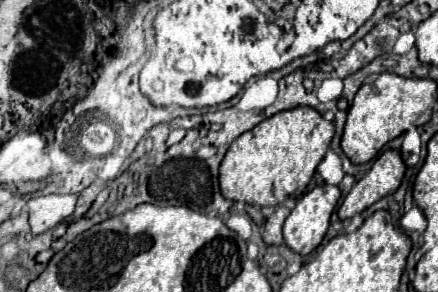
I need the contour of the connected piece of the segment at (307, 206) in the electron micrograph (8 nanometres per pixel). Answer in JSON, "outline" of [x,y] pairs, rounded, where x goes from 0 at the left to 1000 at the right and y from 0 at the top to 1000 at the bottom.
{"outline":[[[735,630],[699,658],[648,760],[648,829],[680,870],[708,870],[740,815],[776,644]]]}

